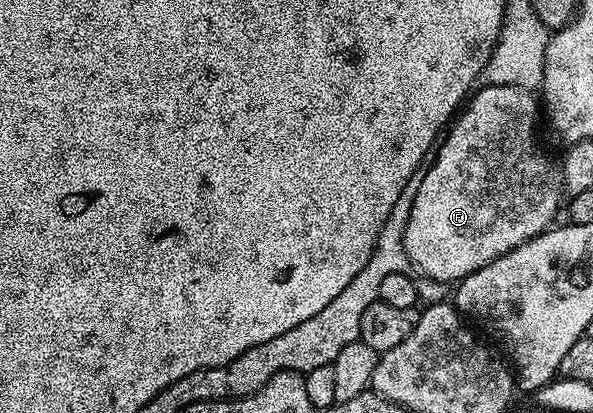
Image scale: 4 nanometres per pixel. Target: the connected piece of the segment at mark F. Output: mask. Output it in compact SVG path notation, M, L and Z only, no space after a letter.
M487 84L478 89L479 92L475 91L465 101L456 119L449 125L445 133L446 141L444 136L433 153L434 161L433 156L429 161L430 169L428 164L421 173L422 180L420 176L412 210L408 214L402 239L404 250L411 265L415 269L418 267L421 275L428 280L457 282L488 266L496 258L551 227L555 223L554 215L558 212L562 196L564 200L559 173L538 145L539 101L534 101L527 89L516 86Z

